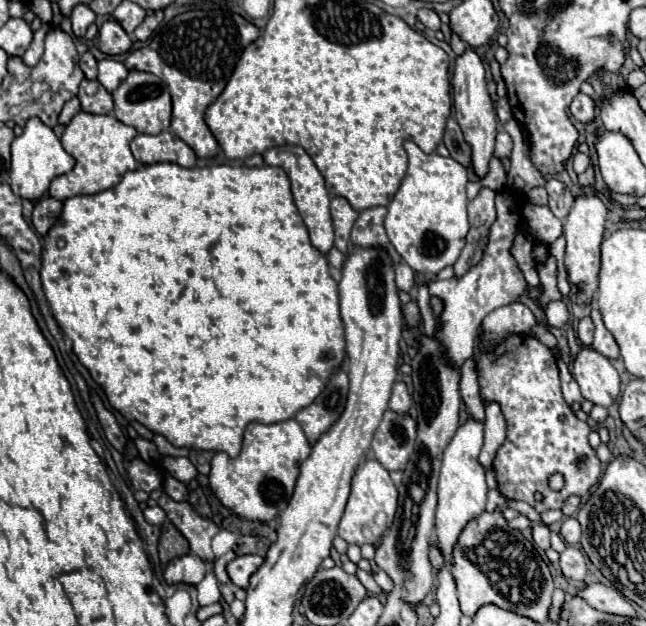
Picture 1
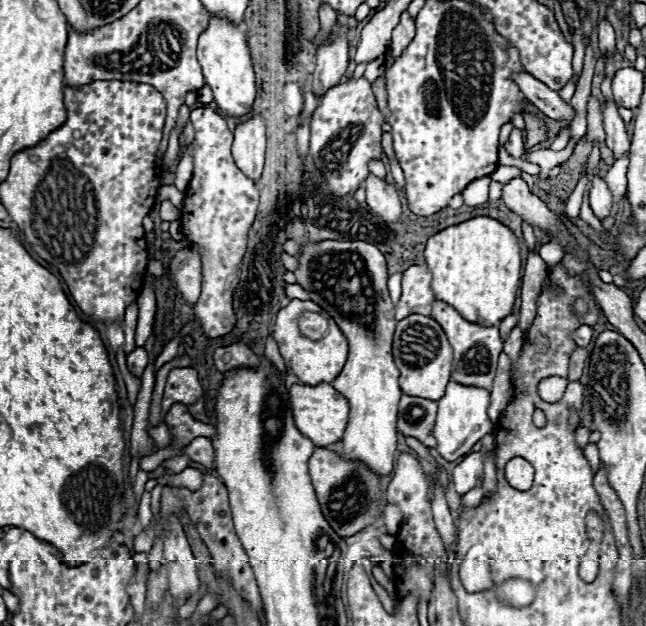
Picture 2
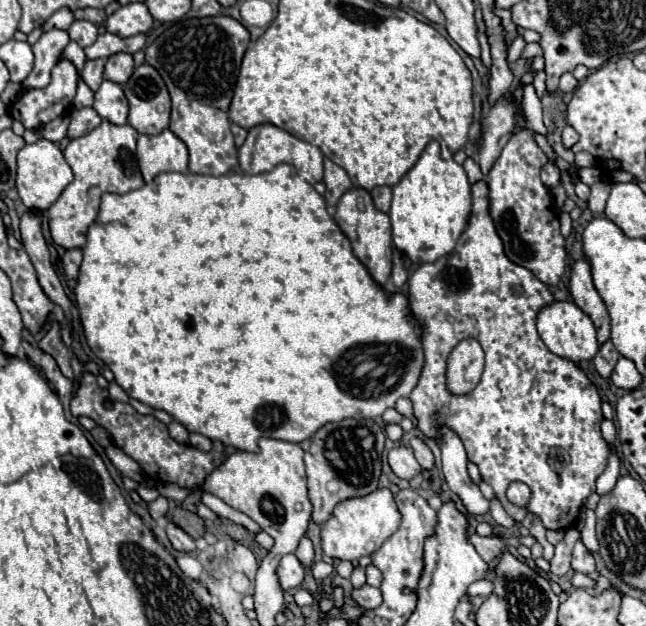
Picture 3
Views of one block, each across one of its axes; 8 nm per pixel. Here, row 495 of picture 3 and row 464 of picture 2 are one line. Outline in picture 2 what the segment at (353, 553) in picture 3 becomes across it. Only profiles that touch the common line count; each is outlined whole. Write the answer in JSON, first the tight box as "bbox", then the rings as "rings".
{"bbox":[294,240,402,476],"rings":[[[322,240],[300,244],[294,258],[298,260],[298,268],[294,270],[296,284],[336,320],[350,344],[348,362],[332,382],[350,404],[350,420],[342,438],[342,456],[346,460],[362,460],[378,476],[386,476],[392,472],[396,452],[396,418],[402,390],[398,386],[398,368],[392,360],[396,318],[386,288],[388,272],[384,254],[368,242]]]}

